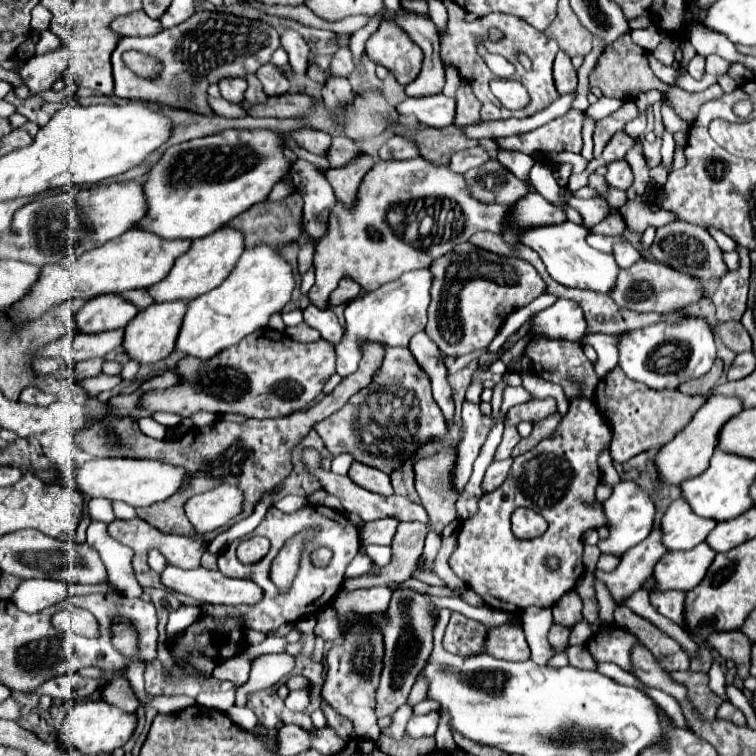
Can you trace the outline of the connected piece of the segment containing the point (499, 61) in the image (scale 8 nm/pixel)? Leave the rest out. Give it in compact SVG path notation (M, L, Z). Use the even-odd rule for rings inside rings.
M482 44L478 45L479 53L484 57L488 67L494 74L501 79L509 79L515 72L515 67L513 64L508 62L501 55L494 55L487 53L485 47Z

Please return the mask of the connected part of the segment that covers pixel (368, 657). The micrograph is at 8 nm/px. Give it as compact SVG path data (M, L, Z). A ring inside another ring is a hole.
M361 620L361 630L357 634L349 634L343 638L343 644L331 648L327 652L327 678L321 688L321 698L343 718L353 724L353 730L359 738L377 740L377 718L373 714L375 688L379 684L379 674L383 668L383 648L381 648L381 632L365 630L365 622Z

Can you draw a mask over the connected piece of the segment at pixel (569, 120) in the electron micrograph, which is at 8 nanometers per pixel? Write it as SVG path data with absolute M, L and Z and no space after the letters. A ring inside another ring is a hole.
M571 108L565 116L559 116L553 122L533 132L527 132L523 136L511 136L511 138L495 138L495 144L501 150L517 150L541 158L551 158L563 150L581 152L583 120L585 114L581 110Z

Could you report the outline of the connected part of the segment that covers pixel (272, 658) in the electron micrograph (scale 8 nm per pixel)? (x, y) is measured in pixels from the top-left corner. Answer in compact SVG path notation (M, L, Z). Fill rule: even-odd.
M263 654L253 660L251 676L245 686L237 690L237 706L247 704L247 692L269 688L293 670L293 656L289 654Z

